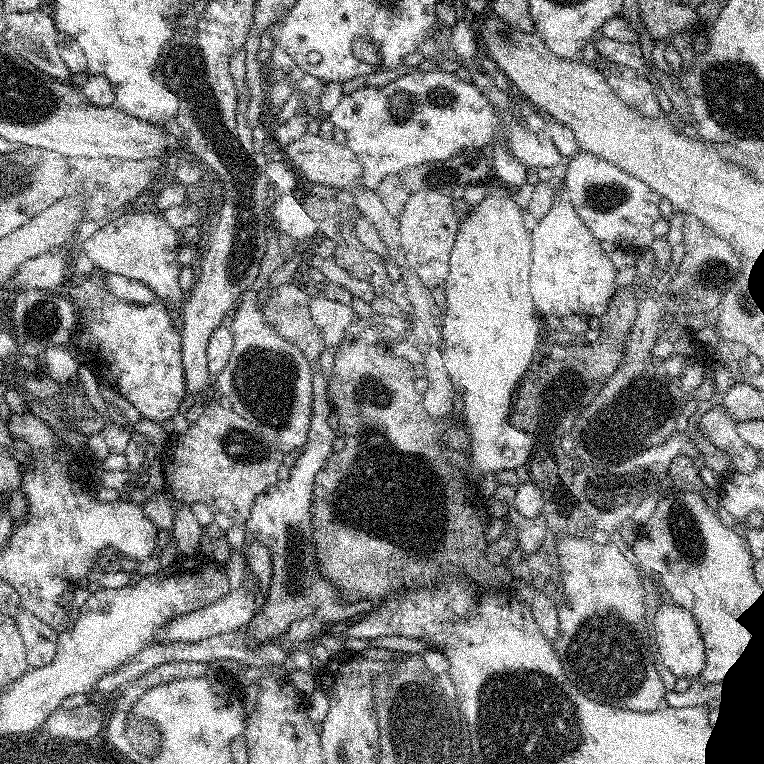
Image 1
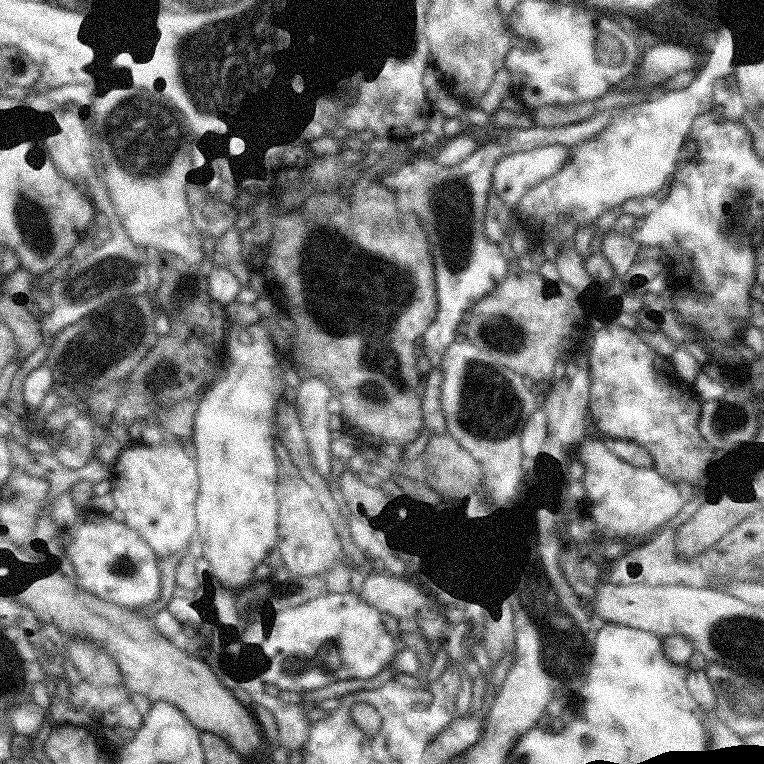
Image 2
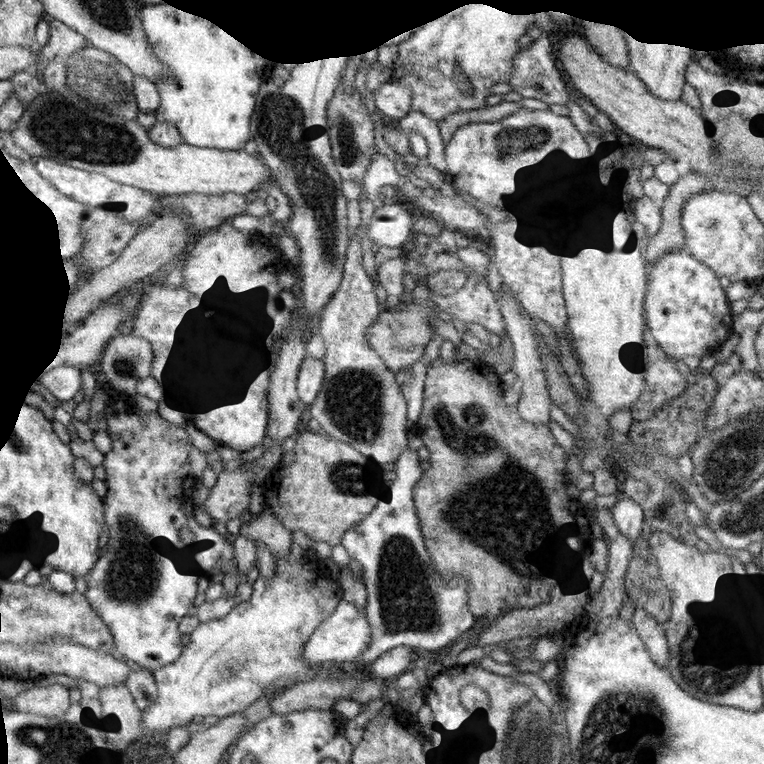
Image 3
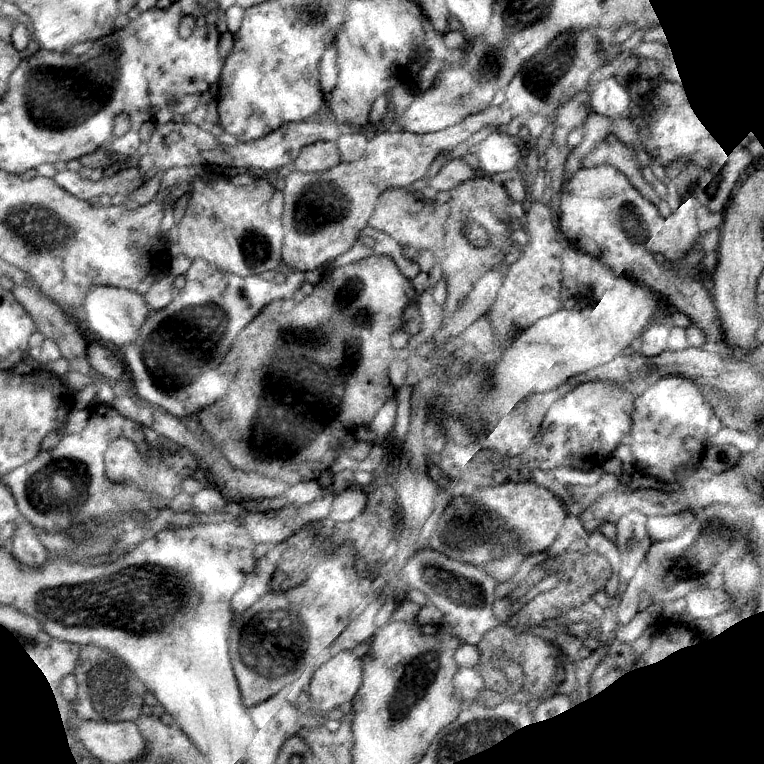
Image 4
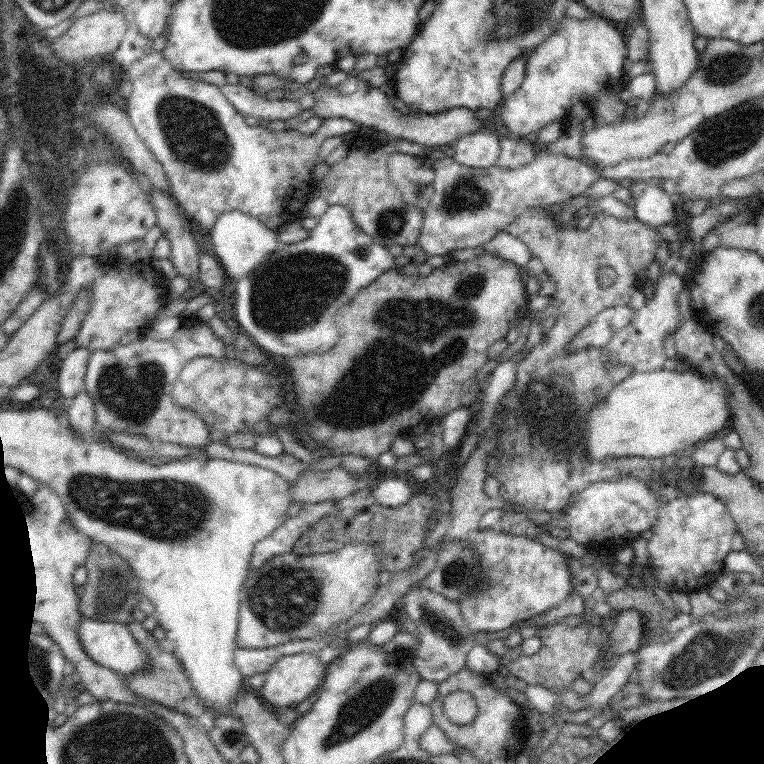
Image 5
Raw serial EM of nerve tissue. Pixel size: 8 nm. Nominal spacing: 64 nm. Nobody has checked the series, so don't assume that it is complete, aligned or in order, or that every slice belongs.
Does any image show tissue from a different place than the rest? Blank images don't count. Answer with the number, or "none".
none

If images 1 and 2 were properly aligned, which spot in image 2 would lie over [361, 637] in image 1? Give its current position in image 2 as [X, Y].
[389, 150]

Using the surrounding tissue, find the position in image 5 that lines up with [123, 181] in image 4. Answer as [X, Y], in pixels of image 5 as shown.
[287, 113]

